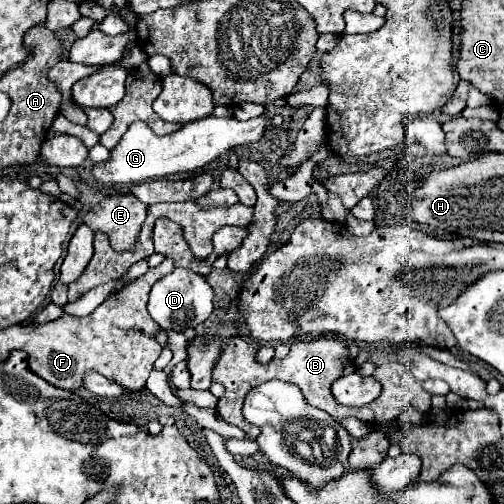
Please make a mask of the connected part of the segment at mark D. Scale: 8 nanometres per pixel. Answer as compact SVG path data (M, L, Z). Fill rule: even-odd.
M173 269L169 275L159 279L149 293L149 315L163 331L189 331L199 323L207 321L213 313L213 291L205 277L195 275L191 269Z

